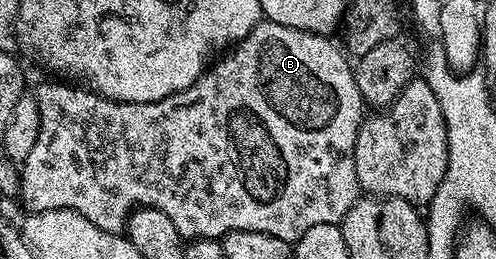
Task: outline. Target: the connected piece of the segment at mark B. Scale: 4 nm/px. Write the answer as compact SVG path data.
M263 19L225 55L215 59L198 80L192 82L192 86L156 102L133 104L109 100L107 96L100 96L85 86L75 86L70 82L40 85L33 93L40 106L40 138L36 138L36 146L32 146L28 158L20 164L20 201L26 207L25 211L31 213L43 208L72 208L88 218L92 226L121 233L134 209L161 208L164 214L168 214L168 218L172 218L172 222L176 222L176 230L180 230L187 241L221 240L229 232L256 230L260 234L272 234L276 238L293 242L308 234L312 226L341 225L348 210L352 210L352 206L360 198L354 147L358 127L364 119L364 101L356 86L354 70L347 53L339 45L338 49L330 39L326 34L296 30L292 26L280 26L276 22Z

